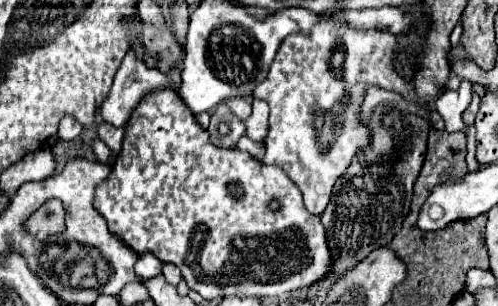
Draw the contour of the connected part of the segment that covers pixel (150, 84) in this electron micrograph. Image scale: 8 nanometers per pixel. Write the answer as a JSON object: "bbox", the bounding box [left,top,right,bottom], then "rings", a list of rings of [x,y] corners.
{"bbox":[100,47,180,127],"rings":[[[130,47],[130,51],[124,57],[122,67],[116,75],[118,75],[118,81],[112,85],[110,95],[100,105],[100,113],[102,113],[104,121],[112,123],[114,127],[120,127],[126,123],[128,115],[132,115],[132,111],[136,109],[136,103],[140,103],[140,99],[144,99],[144,95],[148,95],[156,89],[174,89],[176,93],[180,91],[180,69],[178,67],[172,67],[168,73],[162,73],[160,69],[154,69],[154,67],[152,69],[144,67],[144,59],[136,55],[134,47]]]}

